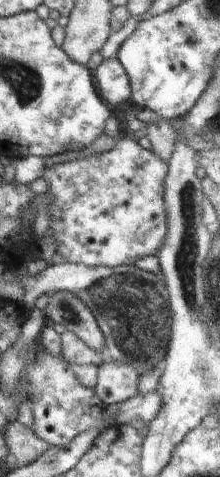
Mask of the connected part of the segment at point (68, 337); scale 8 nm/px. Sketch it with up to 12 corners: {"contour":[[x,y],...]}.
{"contour":[[69,330],[60,336],[69,362],[100,366],[106,344],[95,351]]}

